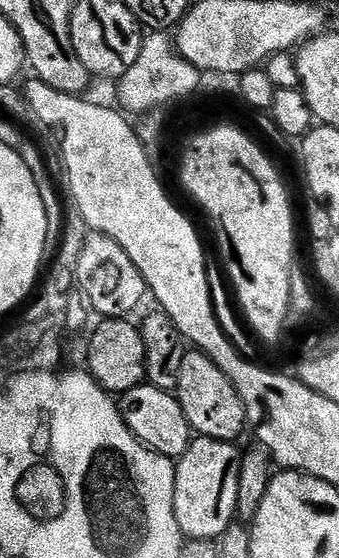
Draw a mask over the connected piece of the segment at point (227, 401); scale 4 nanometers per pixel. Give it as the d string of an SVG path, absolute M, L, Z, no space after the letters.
M183 352L178 362L178 387L176 396L184 415L188 415L191 430L199 437L211 437L217 441L237 442L238 436L248 429L244 403L232 387L232 383L203 353Z

